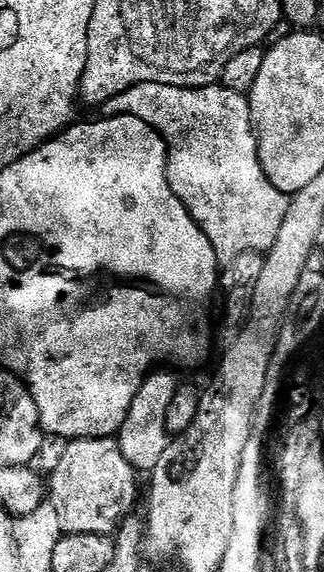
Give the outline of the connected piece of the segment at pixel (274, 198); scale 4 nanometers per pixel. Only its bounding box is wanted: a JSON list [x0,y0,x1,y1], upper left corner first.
[105,79,289,266]

